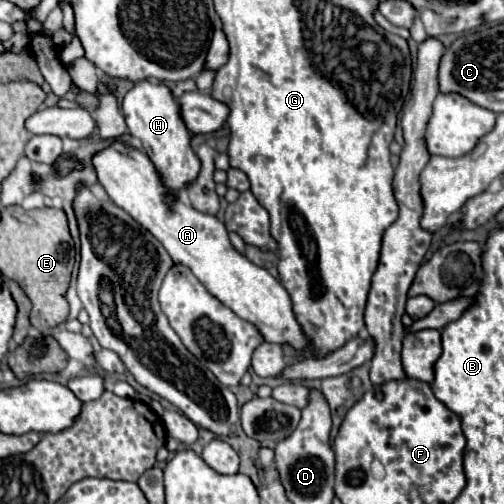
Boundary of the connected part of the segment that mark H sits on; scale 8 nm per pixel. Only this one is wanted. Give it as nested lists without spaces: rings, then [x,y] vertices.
[[[140,80],[130,88],[122,102],[122,112],[126,118],[128,132],[132,136],[138,136],[142,148],[150,156],[150,160],[156,164],[162,182],[172,190],[182,190],[188,182],[196,180],[200,170],[200,160],[190,148],[190,130],[186,128],[180,112],[178,98],[172,94],[172,90],[164,82],[154,80]]]

